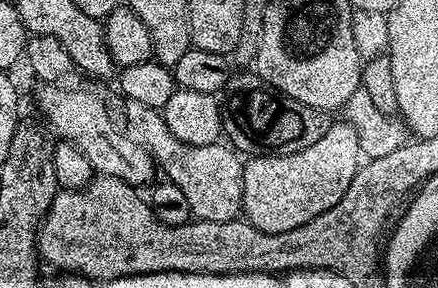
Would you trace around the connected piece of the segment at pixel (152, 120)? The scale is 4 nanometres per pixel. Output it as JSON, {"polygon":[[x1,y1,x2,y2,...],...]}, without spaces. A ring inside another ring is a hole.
{"polygon":[[130,103,129,118,134,137,142,142,154,159,156,167,165,173,166,181,172,182,189,200,192,215,201,222,234,222,243,208,243,163,244,159,230,145,222,141,204,146,185,144,169,132,162,113,143,105]]}

